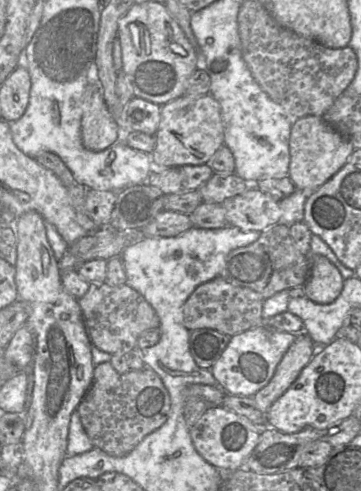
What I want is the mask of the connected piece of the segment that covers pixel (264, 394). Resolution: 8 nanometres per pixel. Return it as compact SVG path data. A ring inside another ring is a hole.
M298 333L289 347L269 383L254 396L257 409L266 415L271 405L279 399L298 378L314 355L314 342L305 333Z

